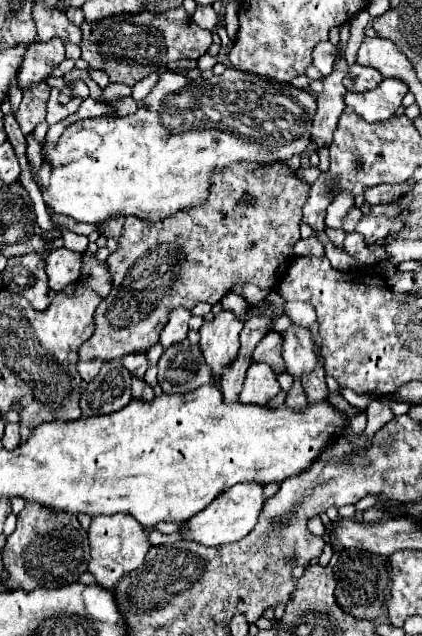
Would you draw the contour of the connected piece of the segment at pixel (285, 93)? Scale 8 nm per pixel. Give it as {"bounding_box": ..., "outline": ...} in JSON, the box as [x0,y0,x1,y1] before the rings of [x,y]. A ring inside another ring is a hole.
{"bounding_box":[32,69,316,223],"outline":[[[226,69],[224,75],[216,77],[212,75],[210,79],[186,79],[180,73],[172,73],[172,71],[164,71],[160,75],[160,81],[152,87],[152,91],[138,101],[138,111],[134,115],[126,115],[126,117],[96,117],[96,119],[82,119],[72,123],[70,127],[66,127],[66,131],[60,135],[58,143],[54,145],[54,149],[44,151],[42,149],[42,161],[50,163],[52,167],[52,175],[50,175],[50,185],[48,189],[44,189],[40,185],[40,177],[38,173],[32,171],[32,179],[36,181],[36,185],[42,191],[42,199],[46,203],[46,211],[54,213],[54,215],[66,215],[72,217],[76,221],[82,223],[102,223],[110,217],[140,217],[140,219],[164,219],[174,215],[180,209],[186,207],[198,207],[206,201],[208,197],[208,187],[210,187],[210,175],[212,171],[218,171],[230,163],[238,163],[238,161],[254,161],[254,163],[274,163],[278,159],[290,159],[294,155],[302,155],[310,143],[310,135],[308,135],[308,123],[312,123],[312,117],[316,113],[316,99],[308,93],[308,91],[300,91],[296,87],[292,87],[290,83],[276,83],[272,79],[264,79],[260,75],[252,75],[252,73],[244,73],[244,71],[236,71],[236,69]]]}

